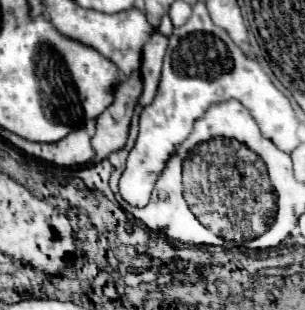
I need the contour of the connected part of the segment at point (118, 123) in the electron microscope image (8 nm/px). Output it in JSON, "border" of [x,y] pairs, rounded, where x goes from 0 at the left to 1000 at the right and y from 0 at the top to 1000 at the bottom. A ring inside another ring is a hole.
{"border":[[[439,229],[400,274],[380,287],[374,332],[321,377],[315,435],[302,442],[302,474],[315,487],[308,519],[348,513],[361,494],[407,481],[426,416],[426,384],[439,371],[439,339],[466,306],[459,235]]]}

